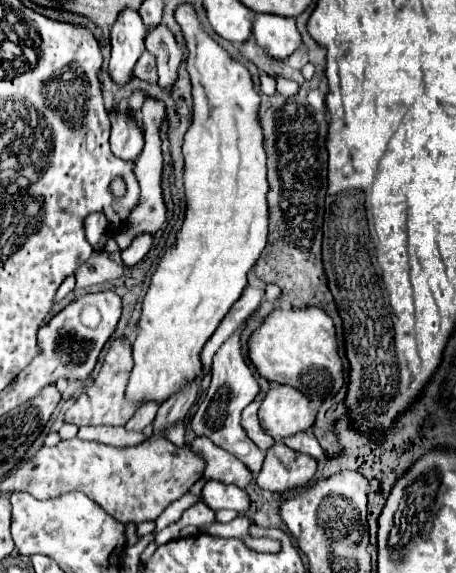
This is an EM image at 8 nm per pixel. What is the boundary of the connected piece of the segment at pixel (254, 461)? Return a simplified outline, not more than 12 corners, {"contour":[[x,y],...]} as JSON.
{"contour":[[240,330],[216,352],[212,382],[192,418],[258,476],[264,450],[242,430],[258,384]]}

